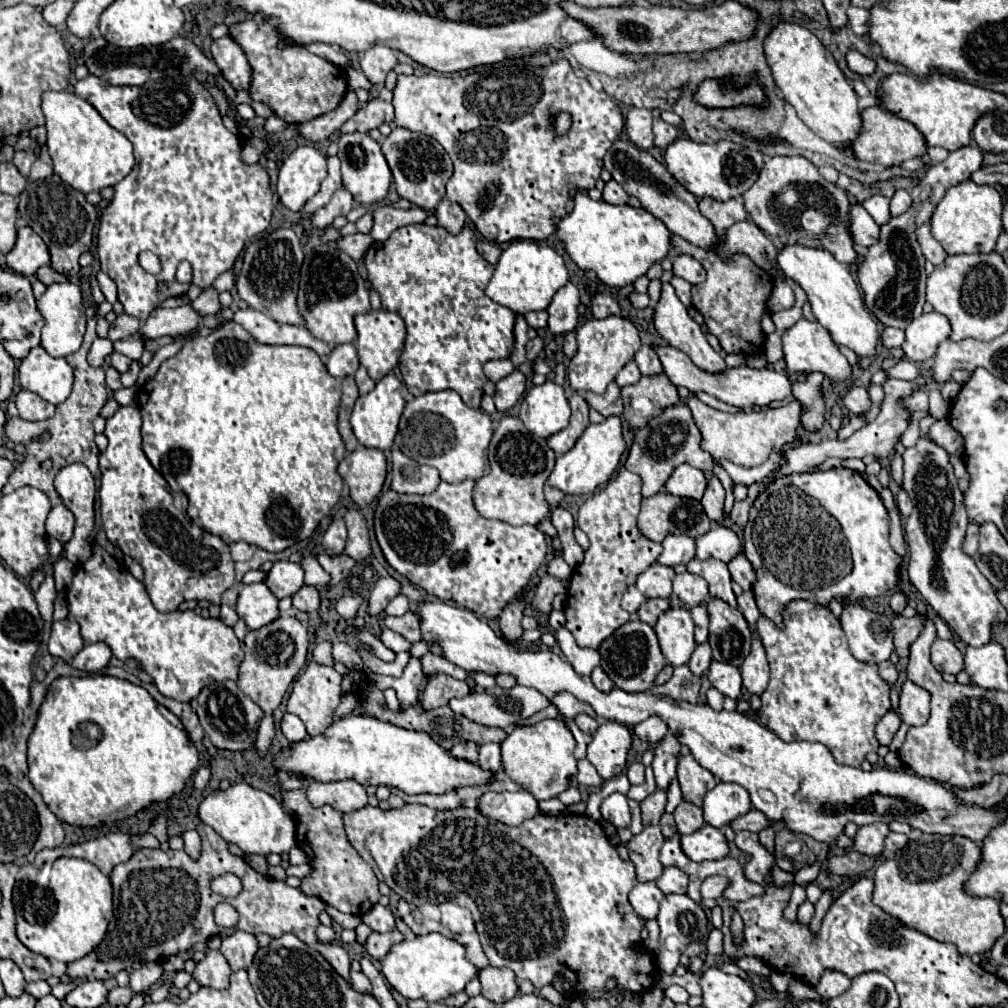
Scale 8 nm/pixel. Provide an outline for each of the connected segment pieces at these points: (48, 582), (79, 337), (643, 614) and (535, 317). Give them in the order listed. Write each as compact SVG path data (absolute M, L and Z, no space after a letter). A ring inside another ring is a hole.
M46 576L45 582L41 584L41 588L35 592L35 600L39 606L39 612L45 620L45 624L51 624L51 616L53 616L53 600L55 600L57 592L53 576Z
M63 282L63 284L51 284L47 286L47 292L39 298L37 302L39 312L45 318L45 326L41 330L41 346L55 358L61 356L69 356L73 354L81 342L83 342L83 334L85 334L85 324L87 324L87 316L85 316L85 308L83 308L83 296L81 296L81 288L73 282Z
M653 598L653 600L647 600L641 608L639 608L639 618L651 626L655 626L659 614L663 614L665 610L669 610L671 606L671 600L669 598Z
M541 310L541 312L529 312L529 314L525 314L525 320L535 330L547 328L547 312L545 310Z

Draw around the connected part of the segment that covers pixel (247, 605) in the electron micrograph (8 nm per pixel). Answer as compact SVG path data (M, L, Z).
M263 582L247 584L239 592L235 610L247 622L249 628L257 630L279 618L279 600L271 594L271 590Z

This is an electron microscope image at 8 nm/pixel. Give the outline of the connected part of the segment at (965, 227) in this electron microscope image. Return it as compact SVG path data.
M965 180L961 184L951 186L945 192L943 200L937 204L931 218L931 232L947 254L991 252L1003 230L1001 214L1003 214L1003 194L999 188Z

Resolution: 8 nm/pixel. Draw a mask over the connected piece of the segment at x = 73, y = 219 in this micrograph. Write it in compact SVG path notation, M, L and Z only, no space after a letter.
M57 174L45 180L31 180L19 196L19 216L43 238L51 252L51 266L65 276L77 276L79 256L93 244L97 210L87 202L83 192L69 188Z

